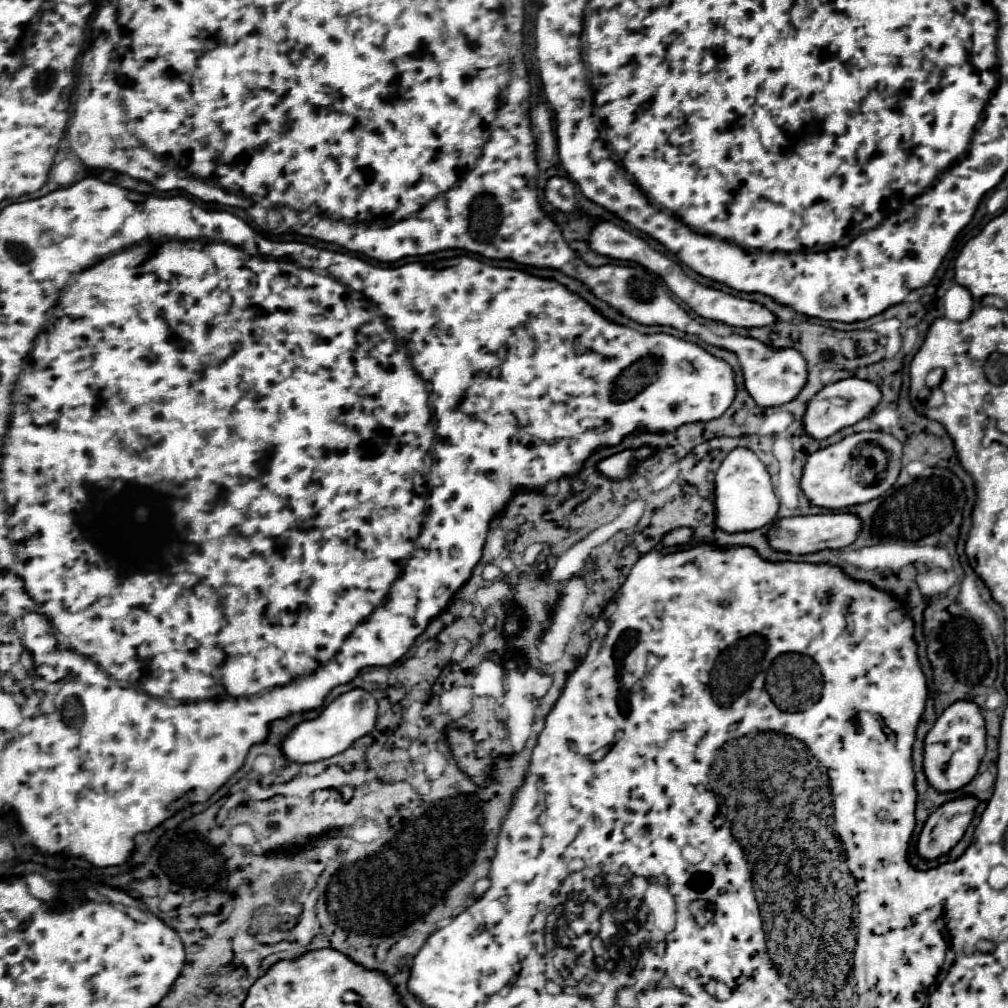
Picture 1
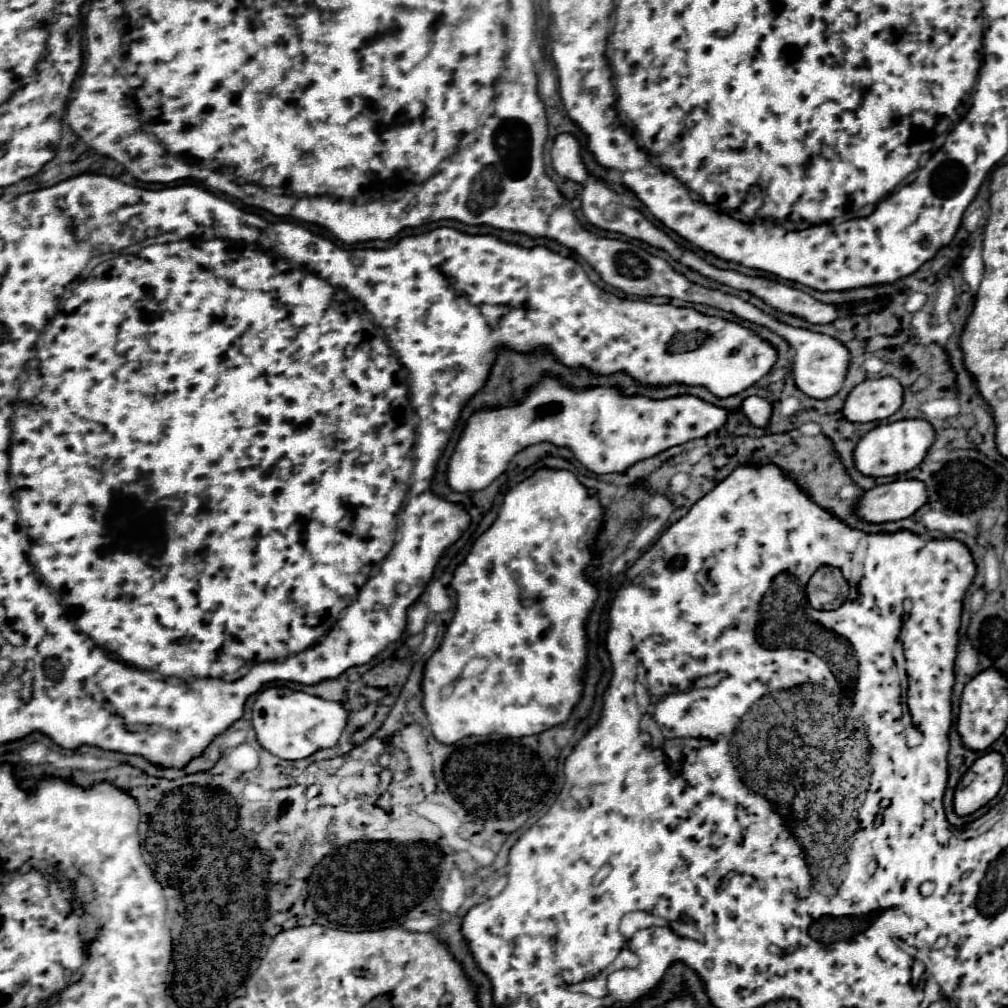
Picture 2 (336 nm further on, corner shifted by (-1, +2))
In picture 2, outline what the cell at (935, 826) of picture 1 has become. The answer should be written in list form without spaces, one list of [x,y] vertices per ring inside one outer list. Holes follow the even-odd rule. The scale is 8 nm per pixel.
[[[987,751],[981,755],[971,769],[963,775],[955,791],[955,813],[969,815],[991,801],[1005,779],[1003,755],[997,751]]]

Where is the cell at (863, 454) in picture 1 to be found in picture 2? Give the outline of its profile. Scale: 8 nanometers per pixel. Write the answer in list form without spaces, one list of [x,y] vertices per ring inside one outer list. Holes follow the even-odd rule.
[[[901,419],[887,425],[877,425],[857,443],[855,465],[863,475],[871,475],[871,477],[907,473],[923,461],[933,441],[935,441],[935,429],[925,419]]]

